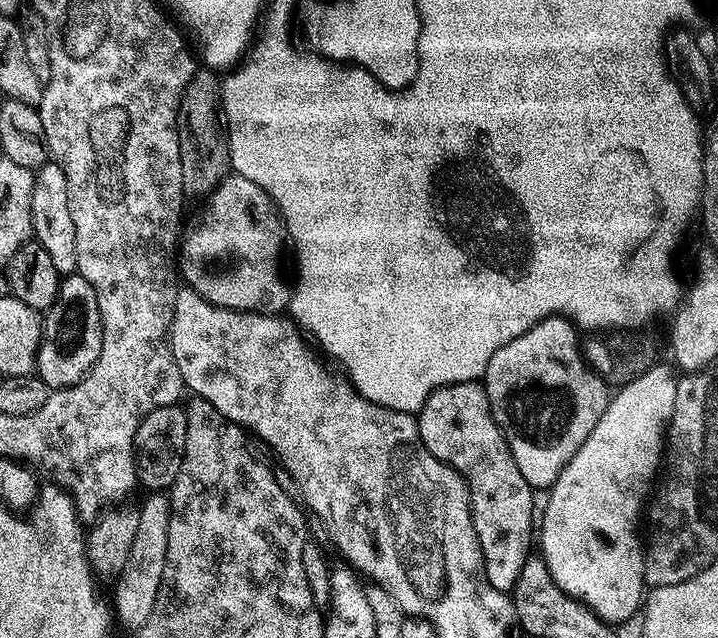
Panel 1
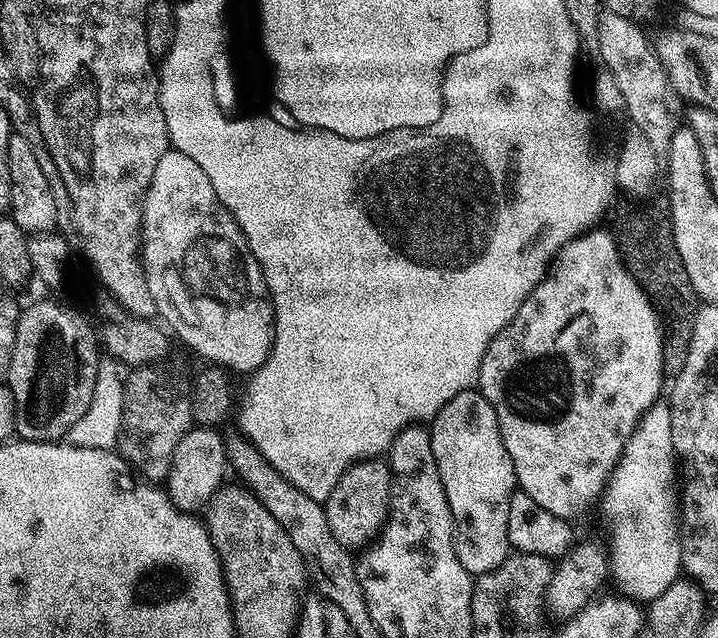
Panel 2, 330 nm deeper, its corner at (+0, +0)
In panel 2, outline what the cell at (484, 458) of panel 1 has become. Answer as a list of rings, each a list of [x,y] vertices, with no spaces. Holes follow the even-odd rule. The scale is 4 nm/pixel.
[[[479,390],[454,394],[454,398],[450,398],[450,402],[446,402],[446,406],[442,406],[442,410],[438,410],[432,417],[430,431],[434,462],[440,471],[440,481],[446,490],[446,502],[452,515],[458,562],[462,562],[462,566],[467,572],[471,572],[473,577],[481,576],[502,566],[506,555],[506,514],[510,510],[510,498],[514,491],[512,459],[504,449],[504,439],[497,429],[494,410],[488,406],[488,399]]]

